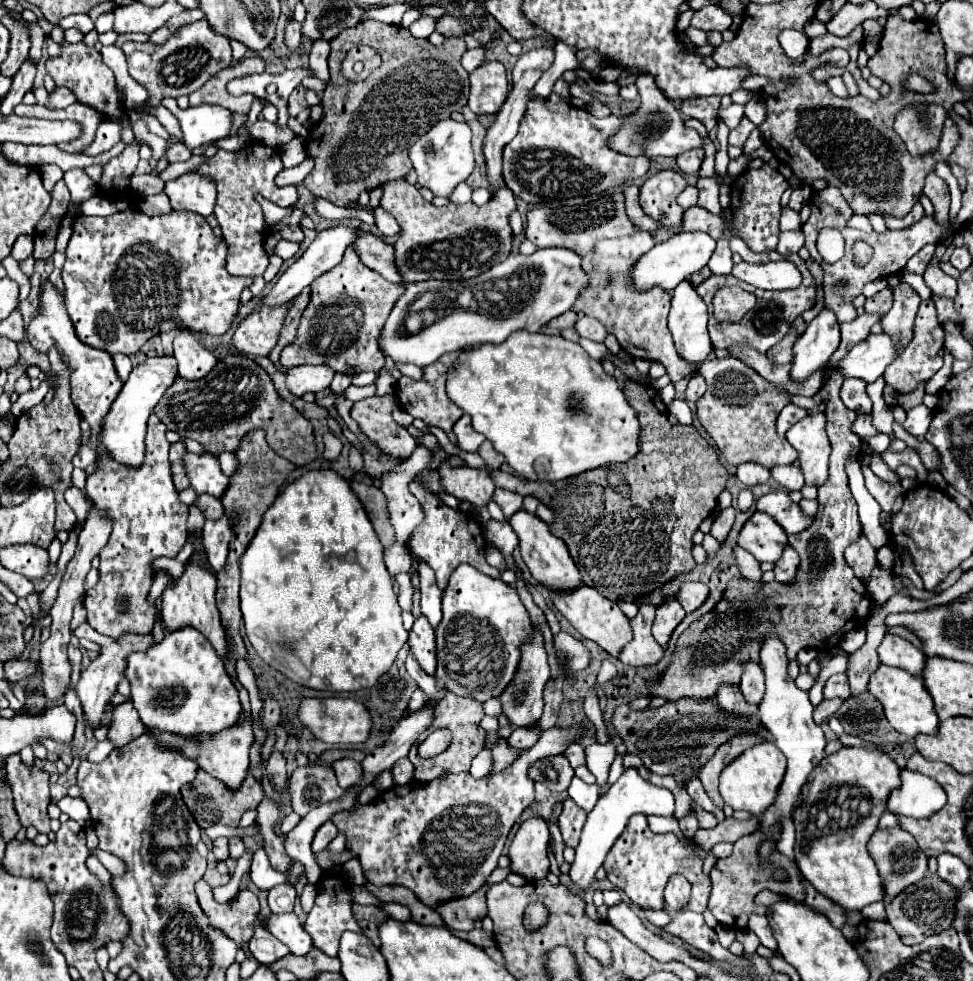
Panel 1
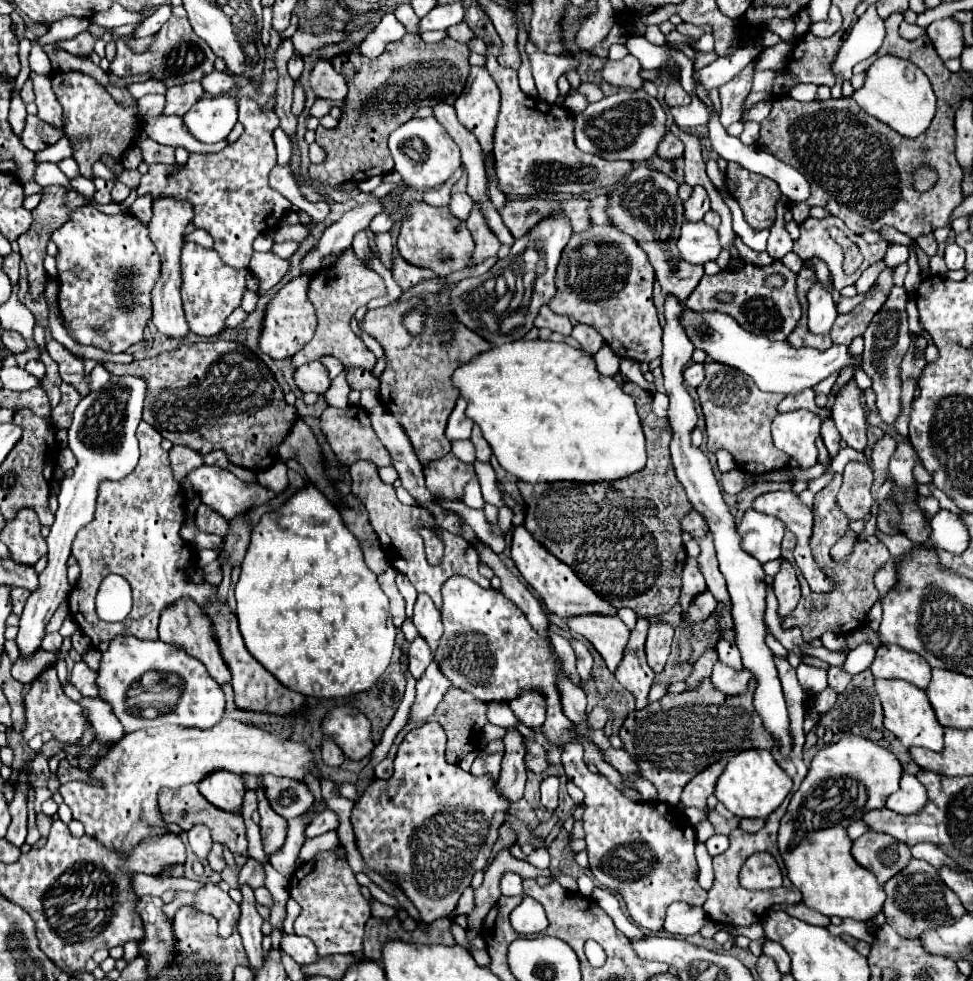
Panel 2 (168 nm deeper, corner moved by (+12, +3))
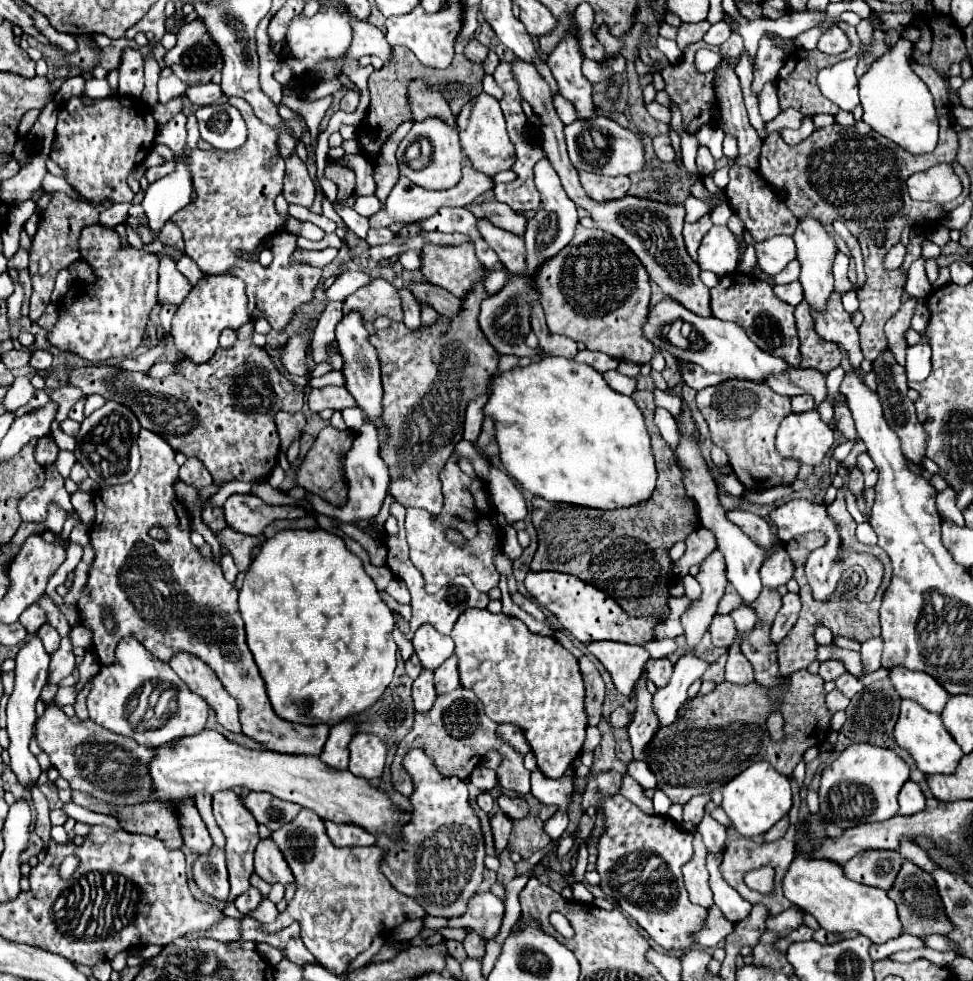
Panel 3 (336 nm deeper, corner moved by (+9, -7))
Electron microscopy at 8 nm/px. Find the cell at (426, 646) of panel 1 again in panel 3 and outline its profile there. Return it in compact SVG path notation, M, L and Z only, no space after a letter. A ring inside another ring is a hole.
M430 671L420 673L420 677L412 685L412 699L414 699L414 709L418 713L428 713L434 707L434 701L436 701L434 673Z

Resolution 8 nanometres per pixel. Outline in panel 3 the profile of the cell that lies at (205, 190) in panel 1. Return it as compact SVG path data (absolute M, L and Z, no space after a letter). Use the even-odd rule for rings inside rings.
M170 257L160 259L160 281L158 281L158 299L162 303L180 305L184 297L190 293L192 285L188 279L176 269L176 261Z

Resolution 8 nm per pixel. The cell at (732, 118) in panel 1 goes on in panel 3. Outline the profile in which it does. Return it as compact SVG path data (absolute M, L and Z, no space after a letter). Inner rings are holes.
M652 101L652 103L648 103L648 105L646 105L646 109L648 109L648 113L650 113L654 119L664 121L664 123L668 123L668 121L670 121L670 111L668 111L664 105L660 105L660 103Z

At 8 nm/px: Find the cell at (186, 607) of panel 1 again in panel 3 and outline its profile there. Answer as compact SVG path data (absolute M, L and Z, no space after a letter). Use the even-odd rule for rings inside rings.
M178 653L172 657L170 667L174 673L188 685L188 689L200 695L210 709L214 709L218 723L230 733L242 733L238 721L238 705L236 701L222 689L222 683L214 677L208 665L202 665L198 657L190 657L188 653Z

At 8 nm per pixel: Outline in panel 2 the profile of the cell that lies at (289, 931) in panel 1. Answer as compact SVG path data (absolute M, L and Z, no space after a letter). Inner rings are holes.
M283 933L279 947L281 947L281 951L285 951L287 955L291 955L299 965L309 965L309 963L313 963L313 961L317 959L315 945L313 945L311 939L307 939L307 937Z

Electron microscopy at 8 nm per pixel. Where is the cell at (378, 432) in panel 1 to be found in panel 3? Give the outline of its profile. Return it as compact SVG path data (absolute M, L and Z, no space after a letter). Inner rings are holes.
M332 425L322 429L314 445L302 459L302 465L296 469L296 485L306 489L308 493L322 497L332 505L342 505L342 501L346 501L346 483L342 481L342 473L340 473L340 465L344 463L340 455L346 455L346 449L350 449L352 439L354 439L354 433L350 431L336 431Z

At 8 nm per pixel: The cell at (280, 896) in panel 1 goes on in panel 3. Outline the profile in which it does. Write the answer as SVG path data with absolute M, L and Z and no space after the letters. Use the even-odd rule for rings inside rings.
M264 899L248 917L260 921L260 923L270 923L278 917L278 911L276 911L276 905L270 901L270 899Z

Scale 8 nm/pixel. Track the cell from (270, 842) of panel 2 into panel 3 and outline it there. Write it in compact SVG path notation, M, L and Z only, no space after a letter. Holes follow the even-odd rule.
M270 837L262 839L258 843L256 857L254 857L254 869L256 869L258 877L270 885L282 883L284 887L288 887L294 883L290 867L286 865L280 849L270 841Z

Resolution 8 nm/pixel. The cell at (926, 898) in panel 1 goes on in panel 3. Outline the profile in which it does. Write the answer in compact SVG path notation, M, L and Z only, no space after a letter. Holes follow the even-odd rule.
M912 861L902 863L902 869L900 869L894 885L888 891L888 897L898 907L898 917L902 921L904 933L910 933L916 937L932 935L932 933L940 933L940 935L950 933L950 921L946 921L946 913L942 909L942 899L938 897L934 879L930 877L930 873L926 873L924 869L920 869Z

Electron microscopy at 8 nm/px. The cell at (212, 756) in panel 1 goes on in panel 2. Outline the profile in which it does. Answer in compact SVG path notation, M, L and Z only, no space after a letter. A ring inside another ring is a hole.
M211 771L199 781L201 795L219 809L239 811L245 795L243 781L237 773L231 771Z

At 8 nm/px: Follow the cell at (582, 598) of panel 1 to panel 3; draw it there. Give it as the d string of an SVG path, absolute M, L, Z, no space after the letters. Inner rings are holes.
M596 641L586 649L606 667L620 695L630 697L640 675L646 671L650 653L638 645L618 645L614 641Z

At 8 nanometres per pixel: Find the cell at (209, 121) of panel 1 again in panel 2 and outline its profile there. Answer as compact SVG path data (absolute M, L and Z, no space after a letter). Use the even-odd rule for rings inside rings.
M231 95L203 97L183 115L187 131L203 143L217 143L225 139L235 123L237 101Z

